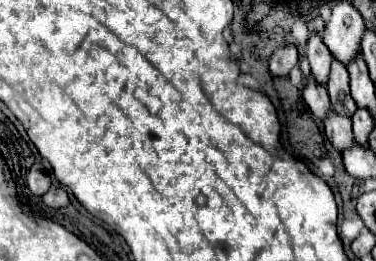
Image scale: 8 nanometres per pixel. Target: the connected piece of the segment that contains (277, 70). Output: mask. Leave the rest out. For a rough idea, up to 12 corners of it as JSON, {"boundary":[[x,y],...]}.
{"boundary":[[295,46],[279,48],[269,60],[273,76],[287,78],[297,64]]}

